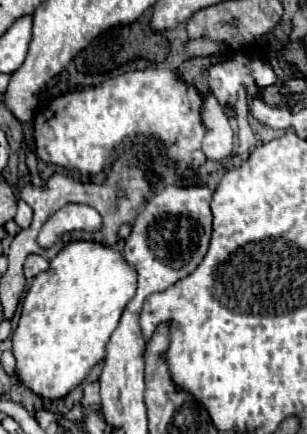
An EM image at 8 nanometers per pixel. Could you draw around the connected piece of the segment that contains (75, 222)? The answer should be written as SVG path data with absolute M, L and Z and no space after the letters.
M69 203L67 207L59 209L47 223L41 227L38 243L43 248L55 244L61 235L74 231L95 231L102 225L102 218L93 207Z

